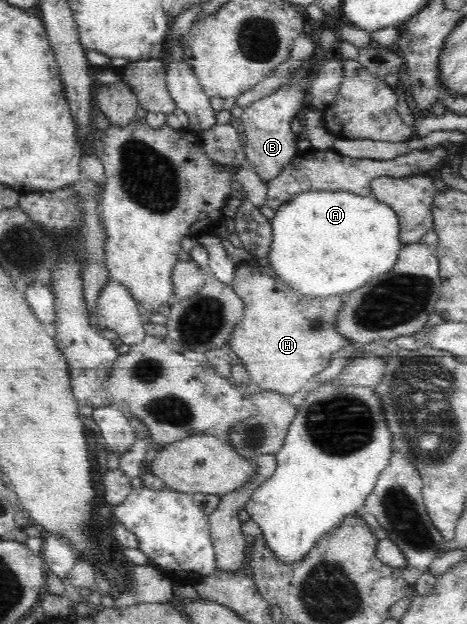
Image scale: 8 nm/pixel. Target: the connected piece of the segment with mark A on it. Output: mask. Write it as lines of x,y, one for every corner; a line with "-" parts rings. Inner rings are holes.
302,192
282,204
270,223
272,241
263,263
273,268
277,280
309,299
345,296
365,286
374,276
394,267
403,246
397,213
372,194

